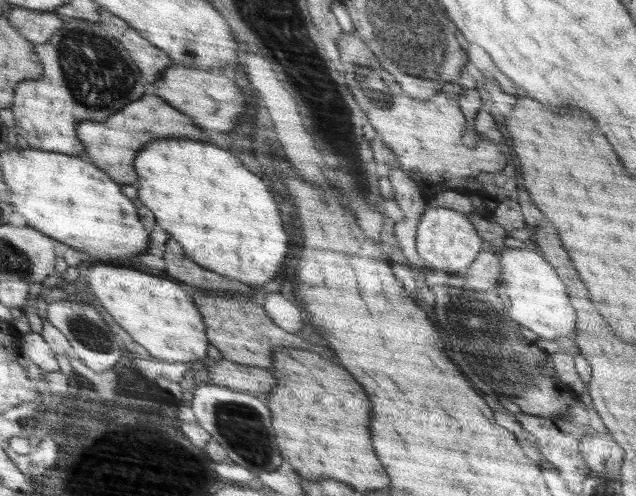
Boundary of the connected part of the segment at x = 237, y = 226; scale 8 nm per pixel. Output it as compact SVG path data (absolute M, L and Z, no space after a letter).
M158 139L147 142L133 162L138 181L137 201L154 212L156 224L184 246L184 254L196 264L224 277L234 278L250 286L272 280L286 258L288 236L282 230L280 214L270 190L264 182L246 170L238 158L226 150L192 139Z

